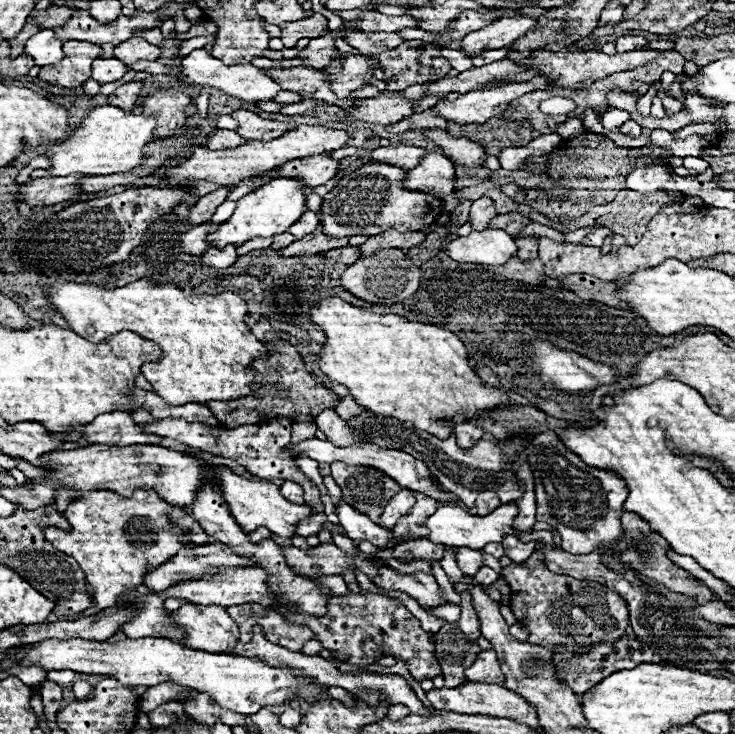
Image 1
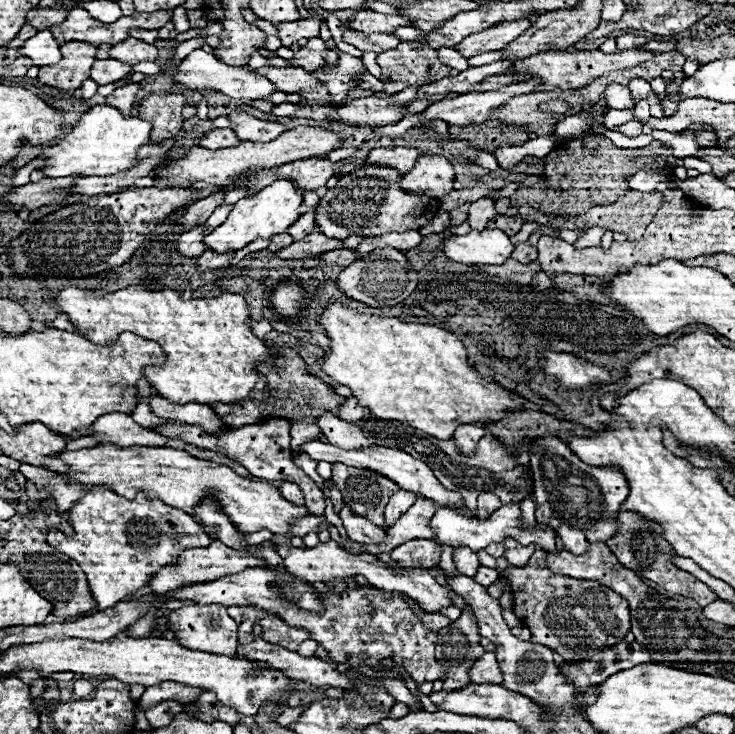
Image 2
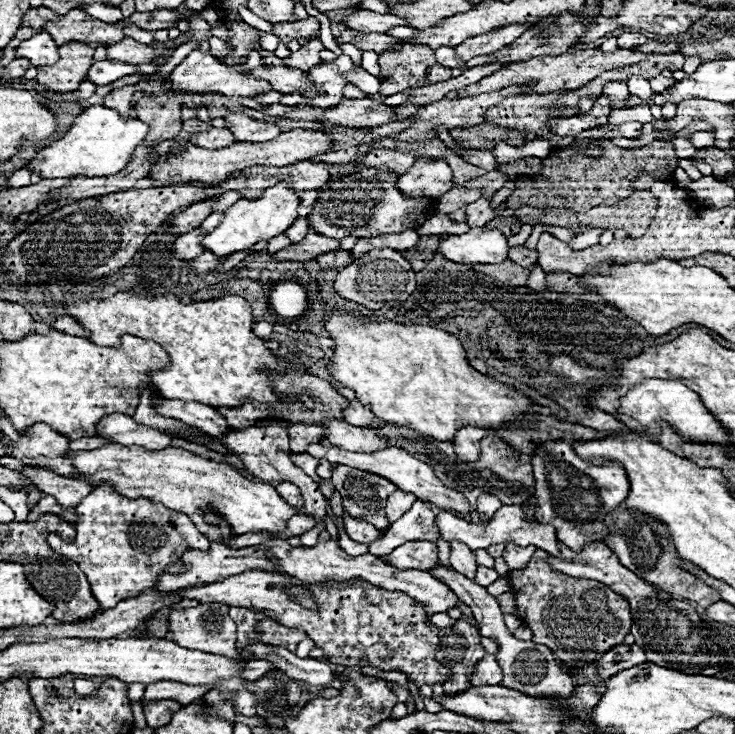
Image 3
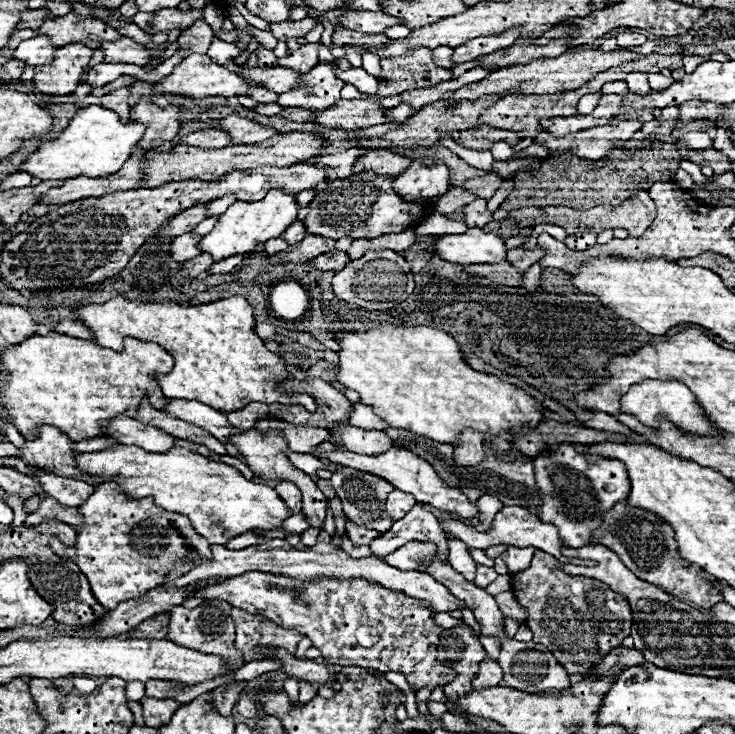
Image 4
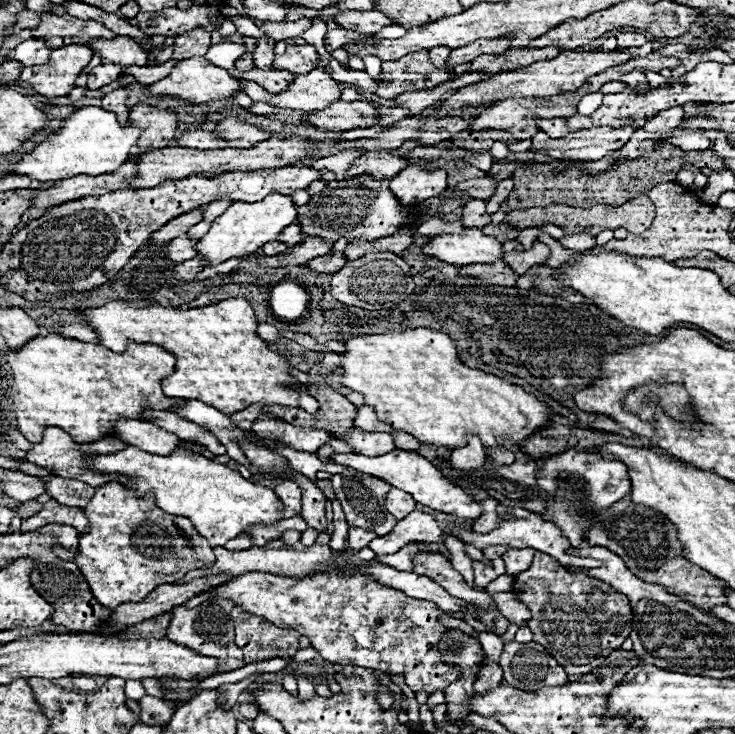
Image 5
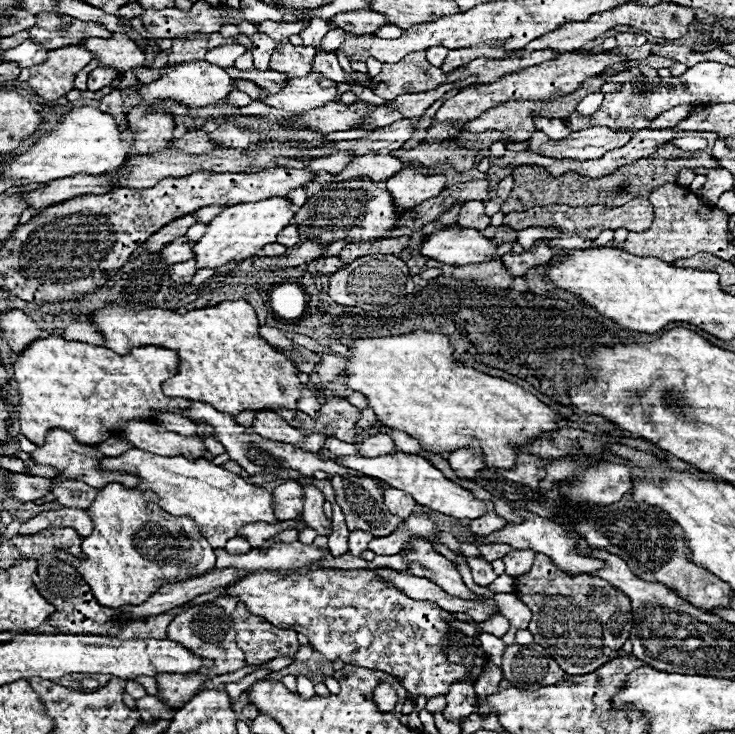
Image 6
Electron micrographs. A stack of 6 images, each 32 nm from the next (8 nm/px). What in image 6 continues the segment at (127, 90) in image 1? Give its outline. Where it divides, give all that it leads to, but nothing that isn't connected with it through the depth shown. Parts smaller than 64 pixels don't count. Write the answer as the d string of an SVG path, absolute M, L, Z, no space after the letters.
M114 90L114 92L110 92L108 96L102 98L102 102L100 102L98 108L100 108L100 112L112 112L112 116L116 116L116 124L120 124L120 128L128 128L122 100L124 100L122 92Z

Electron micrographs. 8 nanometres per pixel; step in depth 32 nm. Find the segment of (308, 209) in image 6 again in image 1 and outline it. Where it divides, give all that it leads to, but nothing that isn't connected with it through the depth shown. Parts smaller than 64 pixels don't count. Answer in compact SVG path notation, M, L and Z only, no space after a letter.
M366 164L344 176L324 198L320 208L320 226L332 238L378 236L388 228L406 232L412 228L426 230L442 212L442 200L424 192L402 188L406 172L388 164Z

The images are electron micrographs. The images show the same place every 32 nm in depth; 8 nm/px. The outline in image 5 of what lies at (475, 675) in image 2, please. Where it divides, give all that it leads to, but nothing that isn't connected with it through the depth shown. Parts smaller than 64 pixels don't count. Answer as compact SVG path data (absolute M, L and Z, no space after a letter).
M486 660L482 666L480 666L480 674L474 682L474 690L476 692L488 692L492 688L498 688L502 682L502 668L490 660Z

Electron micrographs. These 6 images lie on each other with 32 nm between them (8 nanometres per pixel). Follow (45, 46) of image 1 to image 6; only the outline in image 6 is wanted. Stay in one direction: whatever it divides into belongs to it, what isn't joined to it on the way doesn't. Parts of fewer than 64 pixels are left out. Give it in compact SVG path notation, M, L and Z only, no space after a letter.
M24 40L16 48L4 50L2 52L2 62L14 62L20 68L30 68L32 64L42 64L46 60L46 54L48 54L48 50L40 48L32 40Z

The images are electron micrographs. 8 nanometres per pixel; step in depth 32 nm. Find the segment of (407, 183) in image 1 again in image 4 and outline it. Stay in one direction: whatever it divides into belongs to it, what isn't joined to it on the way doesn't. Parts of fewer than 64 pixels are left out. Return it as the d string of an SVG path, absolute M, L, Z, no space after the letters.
M418 160L412 162L402 174L392 180L394 192L400 192L406 200L426 200L446 194L448 184L448 168L444 164L424 166Z

